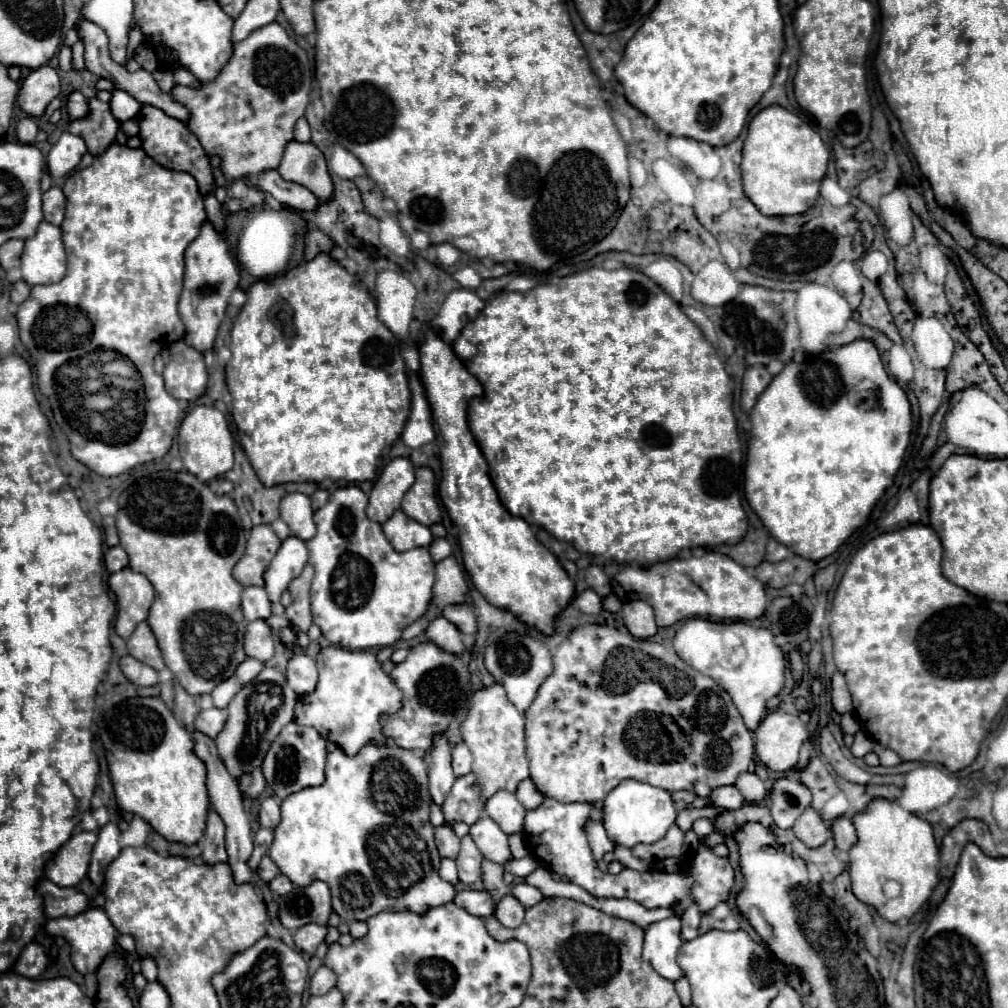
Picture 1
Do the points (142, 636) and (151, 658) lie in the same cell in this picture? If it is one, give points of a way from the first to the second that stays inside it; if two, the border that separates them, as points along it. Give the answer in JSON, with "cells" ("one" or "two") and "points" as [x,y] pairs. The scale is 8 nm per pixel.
{"cells":"one","points":[[147,647]]}

